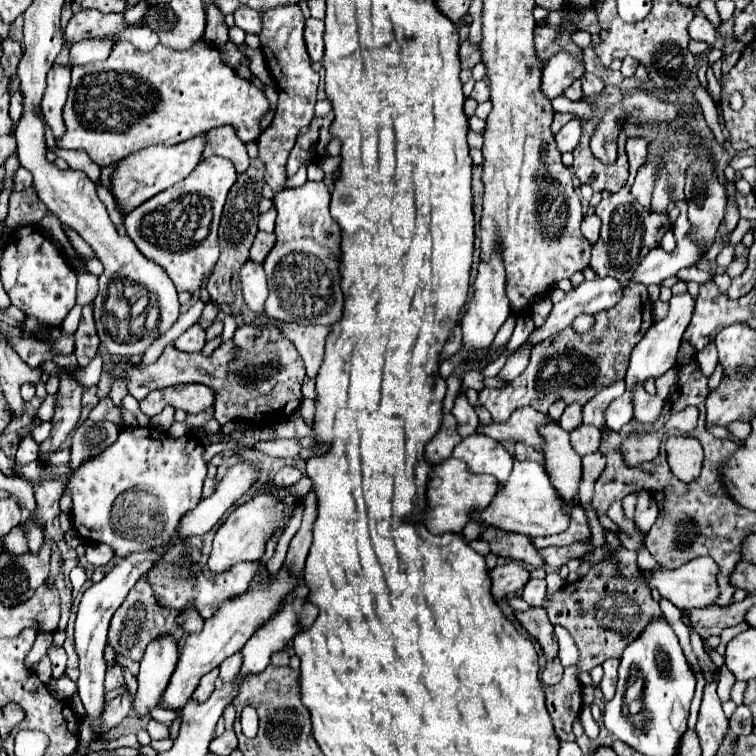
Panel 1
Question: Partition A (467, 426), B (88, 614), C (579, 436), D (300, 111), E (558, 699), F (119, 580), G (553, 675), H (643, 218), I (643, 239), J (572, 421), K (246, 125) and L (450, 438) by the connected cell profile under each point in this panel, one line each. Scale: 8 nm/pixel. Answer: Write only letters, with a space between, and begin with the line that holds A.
A
B F
C
D
E
G
H I
J
K
L

